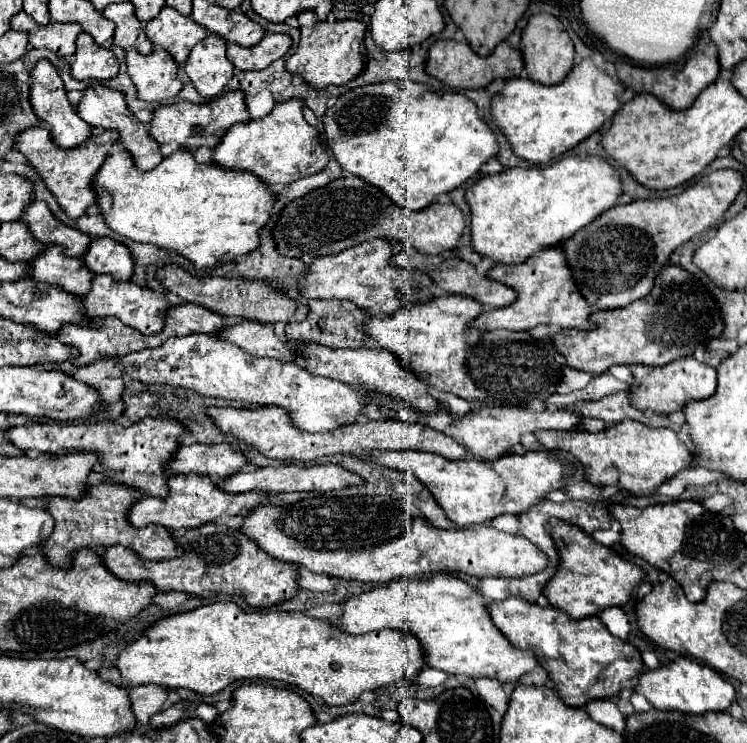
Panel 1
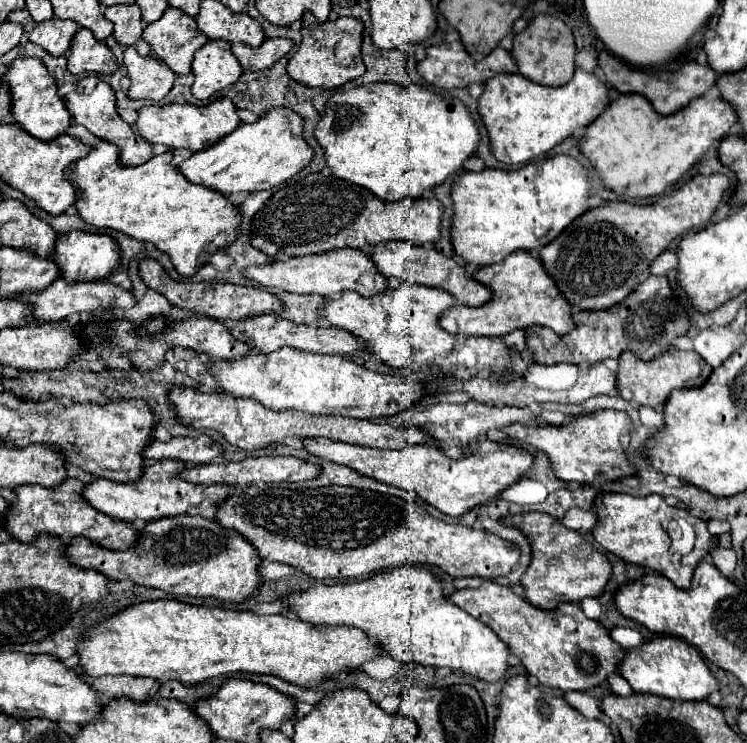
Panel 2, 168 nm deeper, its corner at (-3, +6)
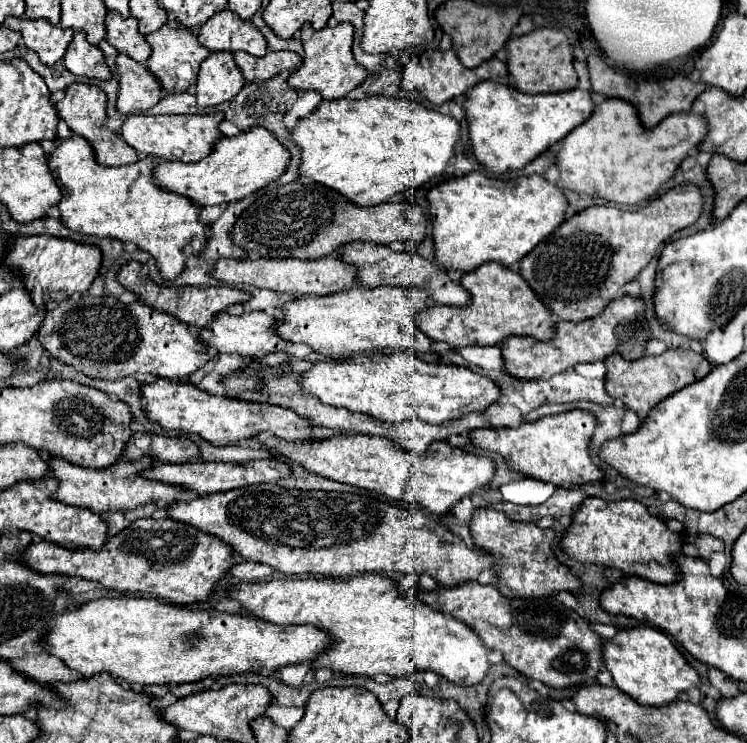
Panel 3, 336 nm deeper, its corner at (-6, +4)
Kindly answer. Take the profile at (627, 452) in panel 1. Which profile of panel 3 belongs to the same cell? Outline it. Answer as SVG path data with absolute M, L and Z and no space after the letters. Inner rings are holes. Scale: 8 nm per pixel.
M583 410L545 416L535 422L525 422L519 428L479 428L469 432L471 446L497 452L505 458L513 472L521 472L533 480L551 482L555 486L585 484L603 478L603 472L589 456L589 442L595 430L595 418Z

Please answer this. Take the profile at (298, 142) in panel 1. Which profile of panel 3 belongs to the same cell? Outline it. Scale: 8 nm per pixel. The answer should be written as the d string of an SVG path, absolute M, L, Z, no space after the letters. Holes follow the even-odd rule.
M251 128L233 138L221 138L209 156L199 162L161 162L153 168L153 182L169 192L189 198L197 206L237 202L277 180L289 162L289 152L263 128Z

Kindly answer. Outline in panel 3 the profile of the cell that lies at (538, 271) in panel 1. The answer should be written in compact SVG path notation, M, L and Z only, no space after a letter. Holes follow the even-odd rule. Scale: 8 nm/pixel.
M487 262L477 270L463 274L461 286L471 294L467 306L435 304L427 306L427 310L423 308L415 316L417 328L433 342L445 342L459 350L465 346L495 346L509 336L531 336L543 342L551 338L553 314L549 314L547 306L531 294L527 282L523 282L517 272L497 266L497 262Z

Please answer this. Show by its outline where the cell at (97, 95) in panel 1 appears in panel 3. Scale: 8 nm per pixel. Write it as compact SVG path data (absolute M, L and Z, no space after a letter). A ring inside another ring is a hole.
M69 84L69 86L65 88L65 98L55 104L59 118L61 118L63 122L67 122L67 126L69 126L75 134L83 136L83 138L91 144L91 148L93 148L93 152L95 152L95 160L97 160L99 164L103 164L103 166L125 166L125 164L137 162L137 160L139 160L139 158L137 158L137 152L131 150L131 148L123 142L123 138L119 138L119 134L107 130L107 126L105 126L105 120L107 120L107 118L105 118L105 106L107 106L107 96L105 96L105 92L103 92L101 88L89 86L89 84Z

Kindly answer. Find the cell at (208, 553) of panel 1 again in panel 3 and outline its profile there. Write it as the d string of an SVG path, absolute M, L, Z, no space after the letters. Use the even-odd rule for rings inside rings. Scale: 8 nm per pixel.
M143 518L115 536L109 536L103 550L67 550L49 542L29 544L19 552L19 562L39 574L79 576L99 582L107 590L137 592L169 604L205 602L215 584L235 564L231 548L219 538L175 520Z

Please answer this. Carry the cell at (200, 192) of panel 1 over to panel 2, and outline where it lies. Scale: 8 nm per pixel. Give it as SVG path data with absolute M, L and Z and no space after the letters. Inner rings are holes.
M98 138L96 148L90 152L90 156L80 158L70 166L70 174L78 192L76 196L78 214L88 224L96 228L114 228L136 240L152 242L158 250L166 252L172 258L176 270L182 276L194 276L202 266L198 264L198 260L210 252L212 244L218 244L218 250L234 244L238 228L242 224L242 210L222 192L214 192L210 188L204 188L202 184L186 180L184 174L178 170L178 166L172 164L172 156L174 156L172 152L164 152L154 156L146 164L122 166L118 160L118 148L108 140Z

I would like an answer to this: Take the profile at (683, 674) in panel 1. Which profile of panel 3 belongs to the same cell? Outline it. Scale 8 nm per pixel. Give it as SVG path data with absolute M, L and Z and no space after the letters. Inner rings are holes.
M653 626L621 628L611 640L603 642L603 660L615 686L643 706L663 706L677 700L679 692L699 686L699 674L687 664L673 642Z

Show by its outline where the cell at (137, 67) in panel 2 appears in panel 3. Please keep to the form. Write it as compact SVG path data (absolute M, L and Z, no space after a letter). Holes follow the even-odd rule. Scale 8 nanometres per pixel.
M119 54L115 60L119 72L119 96L115 108L121 114L133 114L155 106L161 100L161 86L151 78L145 66L137 64L127 54Z

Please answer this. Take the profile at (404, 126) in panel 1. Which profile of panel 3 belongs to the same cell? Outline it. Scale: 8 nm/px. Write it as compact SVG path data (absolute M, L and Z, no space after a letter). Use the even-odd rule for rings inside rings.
M369 96L363 100L341 98L323 100L307 118L297 122L289 136L301 150L301 176L339 192L357 206L375 206L409 186L423 186L433 176L439 176L451 160L455 142L459 140L459 122L451 116L425 108L417 100L387 96Z

